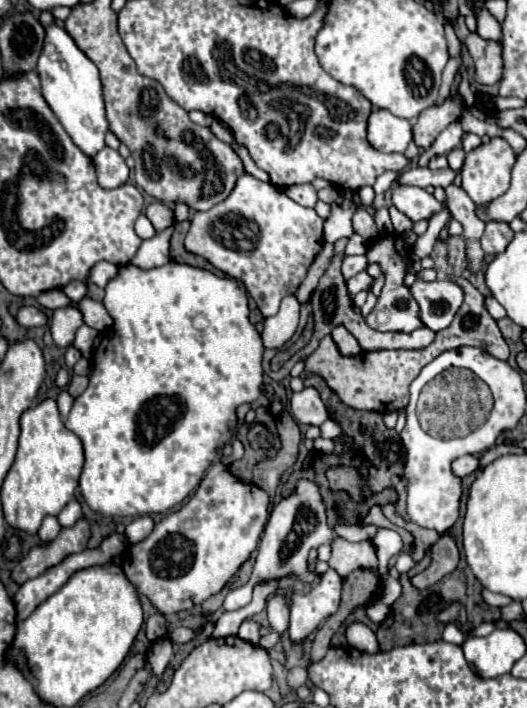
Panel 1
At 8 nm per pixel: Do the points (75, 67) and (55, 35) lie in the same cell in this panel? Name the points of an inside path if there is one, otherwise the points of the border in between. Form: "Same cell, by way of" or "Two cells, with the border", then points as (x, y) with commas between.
Same cell, by way of (66, 51)

